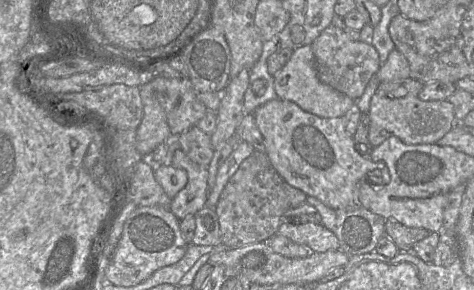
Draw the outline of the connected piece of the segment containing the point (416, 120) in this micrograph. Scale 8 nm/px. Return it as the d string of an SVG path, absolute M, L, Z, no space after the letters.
M375 92L371 97L368 116L368 139L373 147L391 136L411 145L437 143L455 126L454 107L447 99L423 101L413 95L389 98Z

